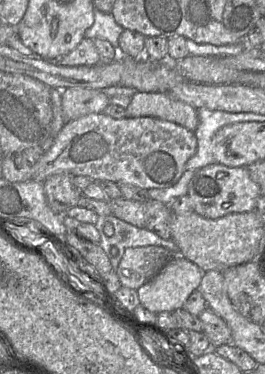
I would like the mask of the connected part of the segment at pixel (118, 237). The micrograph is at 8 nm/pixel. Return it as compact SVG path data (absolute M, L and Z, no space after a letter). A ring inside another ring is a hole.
M113 214L108 216L99 216L95 227L100 234L98 245L109 257L113 269L112 271L115 272L128 248L154 245L164 247L173 253L178 254L178 248L172 239L163 239L148 229L133 226L120 220ZM107 222L114 226L114 234L112 236L107 236L104 232L104 226ZM113 246L118 249L118 254L116 256L111 255L111 248Z

